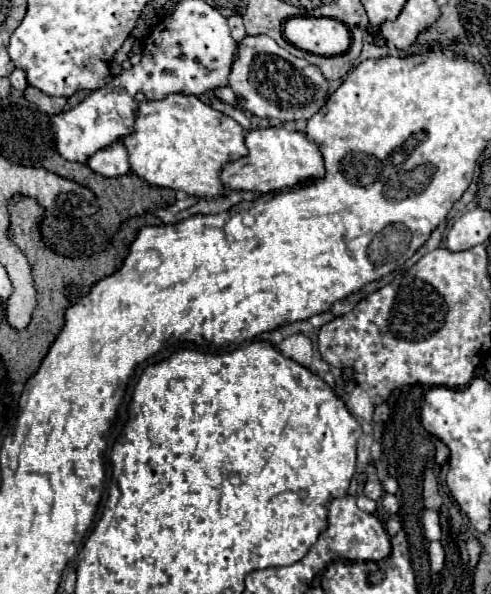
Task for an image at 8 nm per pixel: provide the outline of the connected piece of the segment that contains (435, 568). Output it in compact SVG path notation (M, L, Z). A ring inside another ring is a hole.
M433 541L429 545L429 563L431 563L431 571L439 573L443 569L443 547L439 541Z

